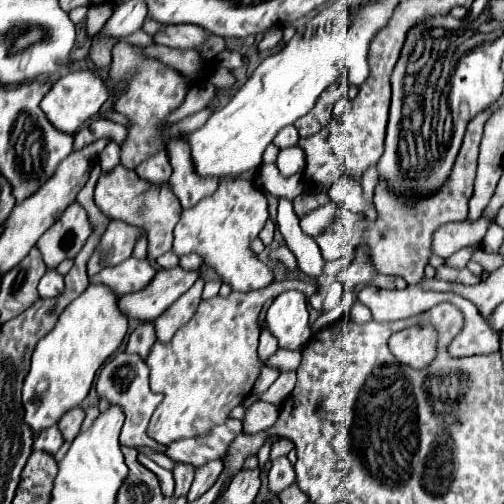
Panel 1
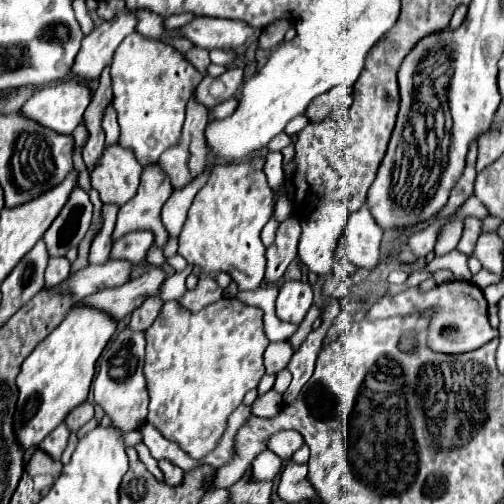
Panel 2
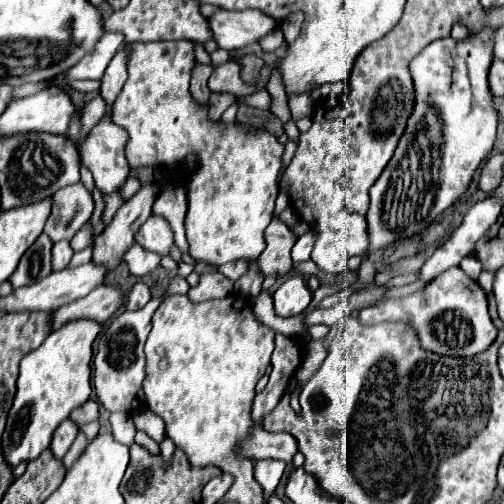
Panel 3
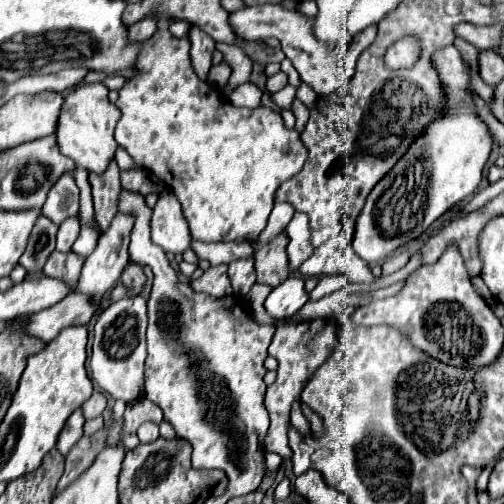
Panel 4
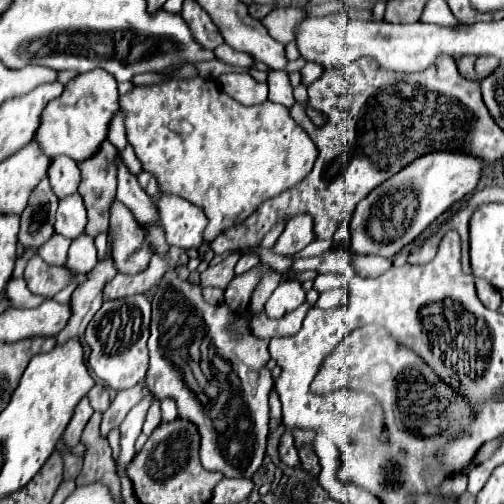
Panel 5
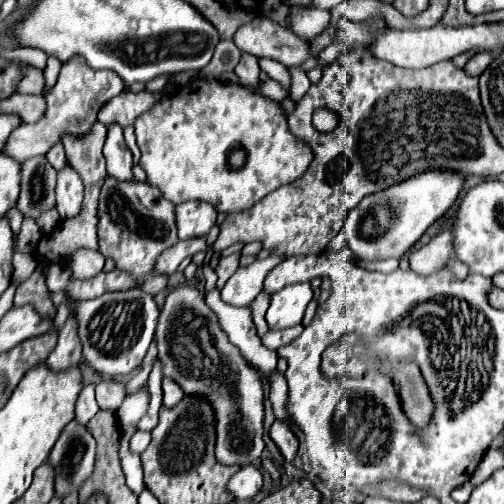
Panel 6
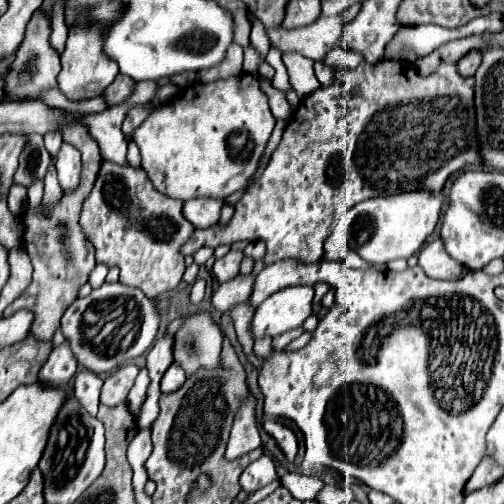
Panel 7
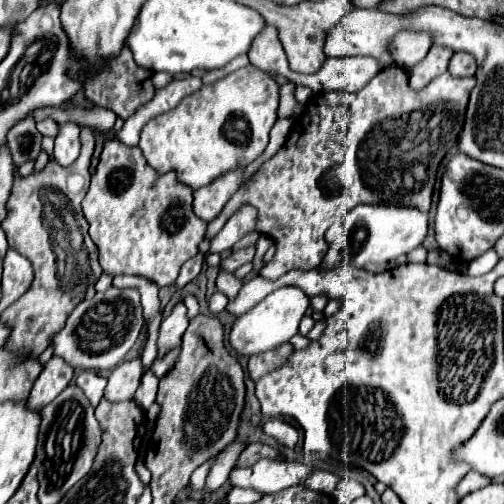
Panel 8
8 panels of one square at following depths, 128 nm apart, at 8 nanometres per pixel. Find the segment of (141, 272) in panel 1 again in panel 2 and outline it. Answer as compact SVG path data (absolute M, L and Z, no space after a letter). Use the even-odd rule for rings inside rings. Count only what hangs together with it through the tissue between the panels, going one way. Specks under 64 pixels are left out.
M110 260L100 266L90 264L78 274L72 274L66 282L60 284L60 288L74 294L74 300L82 300L84 296L90 296L92 292L126 284L132 276L132 266L134 264L126 260Z

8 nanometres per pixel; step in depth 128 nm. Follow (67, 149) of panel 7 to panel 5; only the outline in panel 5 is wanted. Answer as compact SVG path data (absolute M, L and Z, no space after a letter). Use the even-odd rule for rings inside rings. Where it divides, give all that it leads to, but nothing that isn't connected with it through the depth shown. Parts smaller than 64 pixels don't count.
M68 196L68 200L62 200L56 212L56 232L68 240L78 238L86 228L86 208L82 202L82 196Z

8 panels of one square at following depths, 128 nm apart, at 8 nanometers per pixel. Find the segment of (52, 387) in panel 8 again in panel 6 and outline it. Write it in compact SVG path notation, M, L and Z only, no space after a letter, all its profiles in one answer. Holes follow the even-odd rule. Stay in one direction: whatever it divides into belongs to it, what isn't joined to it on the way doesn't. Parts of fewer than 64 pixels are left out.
M70 312L66 324L58 330L58 344L48 356L46 364L52 370L64 370L68 366L80 364L82 360L82 344L78 338L78 318L74 312Z

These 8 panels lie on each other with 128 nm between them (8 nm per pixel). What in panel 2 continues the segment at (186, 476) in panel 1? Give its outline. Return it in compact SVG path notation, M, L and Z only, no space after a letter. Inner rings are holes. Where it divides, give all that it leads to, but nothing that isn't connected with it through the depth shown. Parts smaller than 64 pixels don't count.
M162 460L162 462L160 462L160 470L164 472L166 484L170 484L170 486L182 484L182 478L184 478L184 470L182 470L182 468L176 468L172 462Z

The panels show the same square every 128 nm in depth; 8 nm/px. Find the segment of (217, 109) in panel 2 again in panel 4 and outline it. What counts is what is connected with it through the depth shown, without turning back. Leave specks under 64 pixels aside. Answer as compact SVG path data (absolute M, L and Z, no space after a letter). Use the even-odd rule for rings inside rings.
M286 86L286 88L282 88L280 92L272 94L272 102L274 102L280 110L292 110L292 102L294 102L294 98L296 98L296 90L294 90L294 86Z

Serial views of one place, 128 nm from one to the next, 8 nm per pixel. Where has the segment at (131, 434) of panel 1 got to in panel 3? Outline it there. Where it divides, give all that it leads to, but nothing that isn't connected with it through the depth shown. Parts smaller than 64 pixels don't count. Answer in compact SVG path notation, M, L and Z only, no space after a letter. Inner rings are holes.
M176 276L176 278L170 280L170 284L168 284L168 288L164 290L162 296L170 296L170 294L186 294L188 288L190 288L188 282L186 282L182 276ZM152 298L140 312L122 312L110 322L110 326L98 336L98 352L94 356L94 388L98 402L108 412L132 412L140 410L146 400L142 392L144 380L144 342L152 326L152 314L160 306L160 298Z

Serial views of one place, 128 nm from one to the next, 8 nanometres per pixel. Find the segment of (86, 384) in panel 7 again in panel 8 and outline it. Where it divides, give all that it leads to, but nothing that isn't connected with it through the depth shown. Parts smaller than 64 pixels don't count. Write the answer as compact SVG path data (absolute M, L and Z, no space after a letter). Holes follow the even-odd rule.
M82 370L76 378L76 386L86 394L86 398L90 400L92 406L98 406L102 394L104 394L104 386L106 386L106 378L100 376L94 370Z

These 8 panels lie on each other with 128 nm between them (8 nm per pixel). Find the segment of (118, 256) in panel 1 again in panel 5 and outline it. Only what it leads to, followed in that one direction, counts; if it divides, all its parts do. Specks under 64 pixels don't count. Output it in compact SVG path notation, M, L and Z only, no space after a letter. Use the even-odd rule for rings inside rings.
M162 194L158 200L158 216L170 246L182 250L200 248L206 224L206 216L204 212L200 212L200 208L188 204L188 200L182 200L178 196Z

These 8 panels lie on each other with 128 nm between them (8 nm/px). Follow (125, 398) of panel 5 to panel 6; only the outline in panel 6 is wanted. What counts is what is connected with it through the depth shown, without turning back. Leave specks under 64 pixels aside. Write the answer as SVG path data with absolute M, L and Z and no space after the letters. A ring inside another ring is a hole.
M152 342L150 345L150 350L148 350L148 354L144 356L144 362L142 362L142 366L140 366L140 370L138 370L138 374L136 376L132 376L132 378L128 378L126 380L126 396L132 396L132 394L136 394L138 390L142 390L142 388L146 388L146 382L148 382L148 374L150 374L150 370L152 370L152 364L154 364L154 358L157 356L157 346L156 342Z

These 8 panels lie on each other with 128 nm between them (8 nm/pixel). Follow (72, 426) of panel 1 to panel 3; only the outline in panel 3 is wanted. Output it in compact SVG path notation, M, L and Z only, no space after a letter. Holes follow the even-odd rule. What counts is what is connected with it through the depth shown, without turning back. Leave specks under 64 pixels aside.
M90 398L86 404L82 404L80 408L76 408L72 414L70 414L70 420L78 426L82 424L88 424L92 420L98 418L98 402L94 398Z

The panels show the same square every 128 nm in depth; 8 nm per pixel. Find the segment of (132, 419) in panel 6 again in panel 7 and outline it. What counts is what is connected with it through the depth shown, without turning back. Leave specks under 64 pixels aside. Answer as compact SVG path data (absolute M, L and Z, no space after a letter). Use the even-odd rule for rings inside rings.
M142 368L136 382L134 382L134 386L132 386L132 392L126 398L126 406L128 406L128 410L132 412L134 418L138 418L140 408L142 408L142 404L146 400L146 388L148 388L148 370Z

